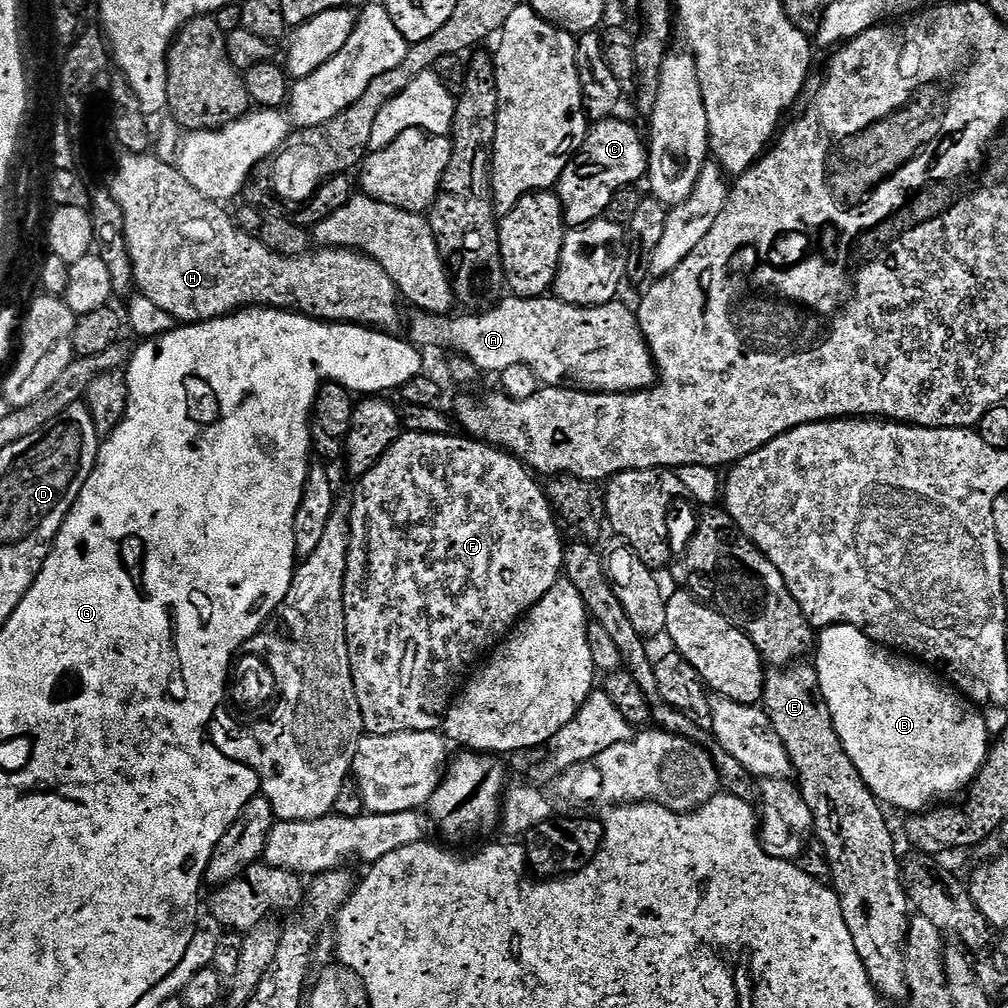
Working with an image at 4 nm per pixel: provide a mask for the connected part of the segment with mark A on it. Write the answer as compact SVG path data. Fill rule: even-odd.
M508 294L508 297L505 298L504 301L501 302L500 305L497 306L497 308L492 308L489 307L487 310L489 312L484 312L481 314L481 316L456 316L457 314L437 314L434 312L430 312L427 310L416 310L413 311L411 314L413 315L412 317L409 318L407 317L406 320L406 328L408 324L408 333L406 333L407 339L411 341L411 343L419 346L421 349L427 350L427 348L455 348L453 351L458 354L463 354L464 356L468 357L477 365L477 367L480 369L481 373L488 374L488 372L493 372L493 374L499 374L502 372L505 372L507 368L510 366L518 366L519 364L526 364L533 368L535 370L537 376L540 377L541 381L545 385L548 386L560 386L560 385L568 385L568 386L575 386L577 389L580 390L587 390L590 392L642 392L646 388L651 388L653 385L657 383L658 380L658 367L656 365L655 360L652 357L652 351L651 349L648 348L648 337L644 336L642 334L642 330L640 329L640 322L637 316L637 313L635 311L632 312L630 309L627 308L626 305L620 304L621 302L613 302L610 304L603 304L602 306L594 306L593 308L583 308L582 306L574 306L573 304L567 304L566 302L562 302L561 300L553 298L551 295L546 295L546 296L533 296L531 298L527 296L517 296L515 294Z

